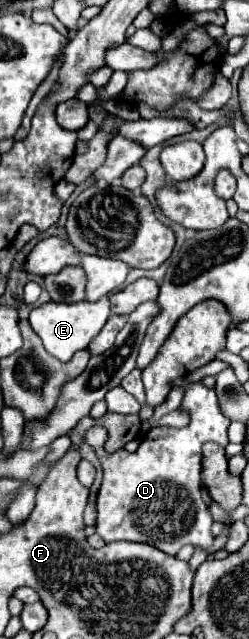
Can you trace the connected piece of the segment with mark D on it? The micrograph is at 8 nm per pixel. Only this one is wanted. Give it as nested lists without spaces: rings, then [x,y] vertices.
[[[176,379],[174,387],[184,387],[180,409],[190,415],[186,427],[154,427],[134,453],[126,449],[96,453],[104,471],[98,491],[96,533],[106,543],[120,539],[148,543],[172,557],[188,543],[200,549],[210,549],[214,543],[214,519],[200,495],[200,459],[204,443],[228,443],[226,429],[230,421],[222,415],[214,389],[202,383],[188,383],[186,379]]]

